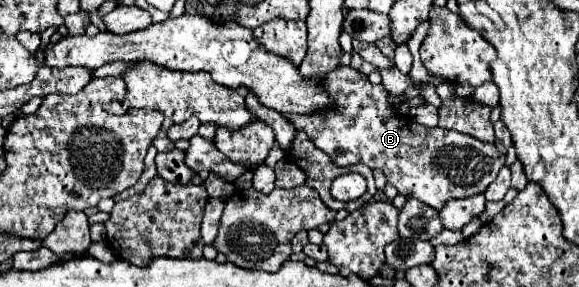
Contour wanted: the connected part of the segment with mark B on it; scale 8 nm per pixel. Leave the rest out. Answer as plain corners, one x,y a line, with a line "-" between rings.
351,65
333,69
323,79
323,87
331,99
329,107
311,115
291,113
285,119
303,131
339,167
363,163
373,171
381,169
387,183
403,197
419,199
435,211
441,211
449,199
483,193
505,165
505,155
491,143
451,129
425,127
409,115
397,115
395,105
389,103
385,85
373,85
365,73

